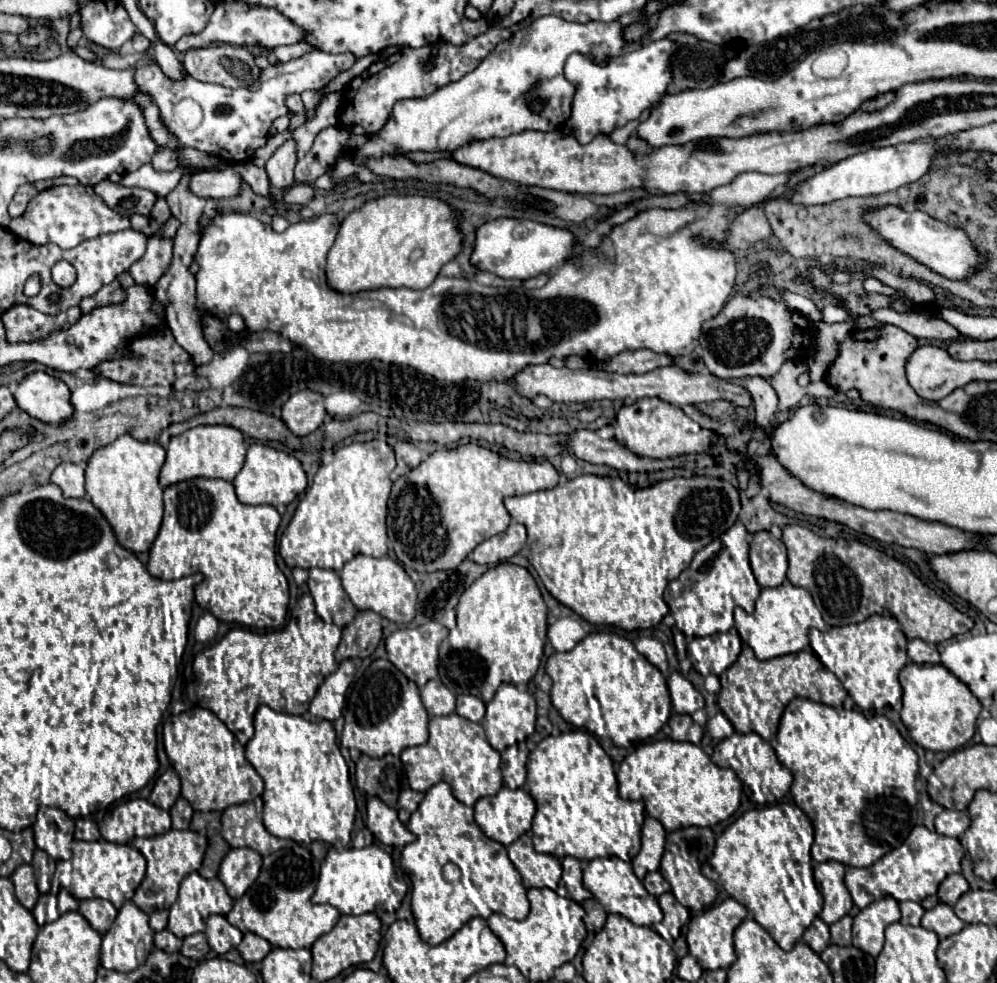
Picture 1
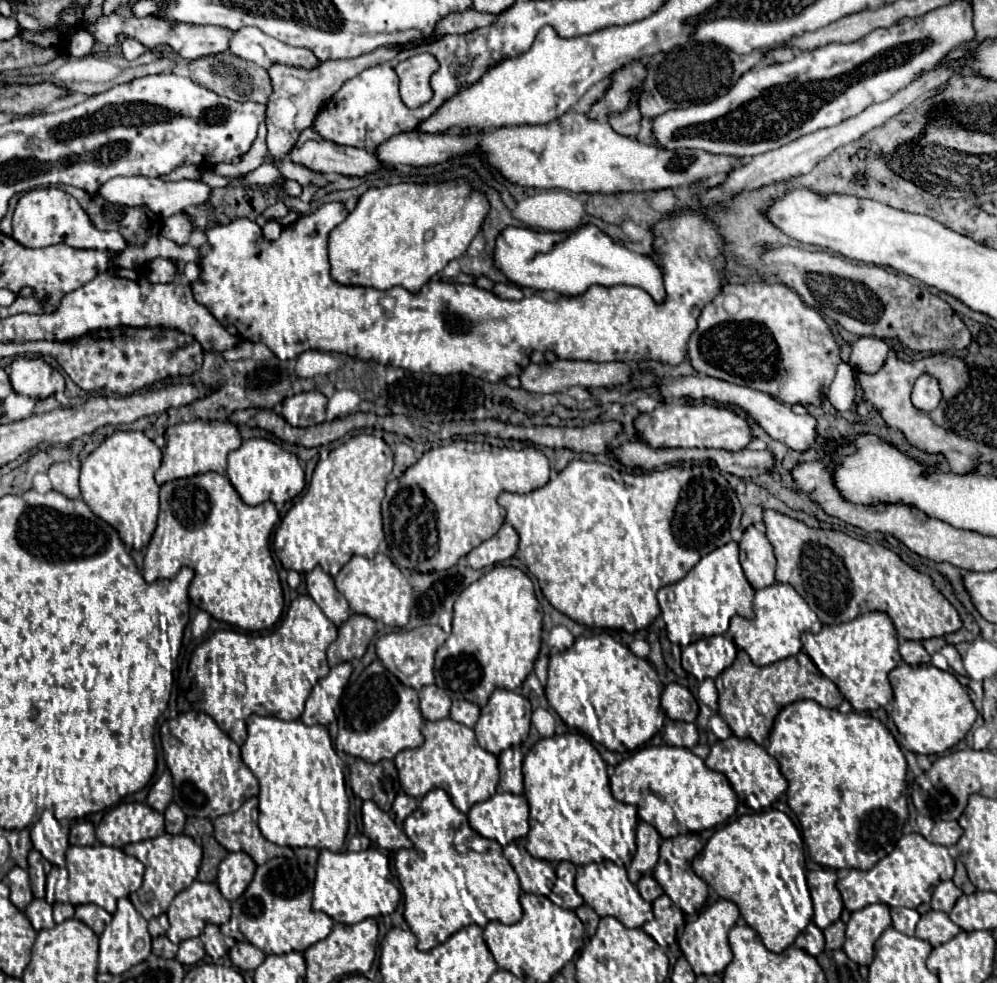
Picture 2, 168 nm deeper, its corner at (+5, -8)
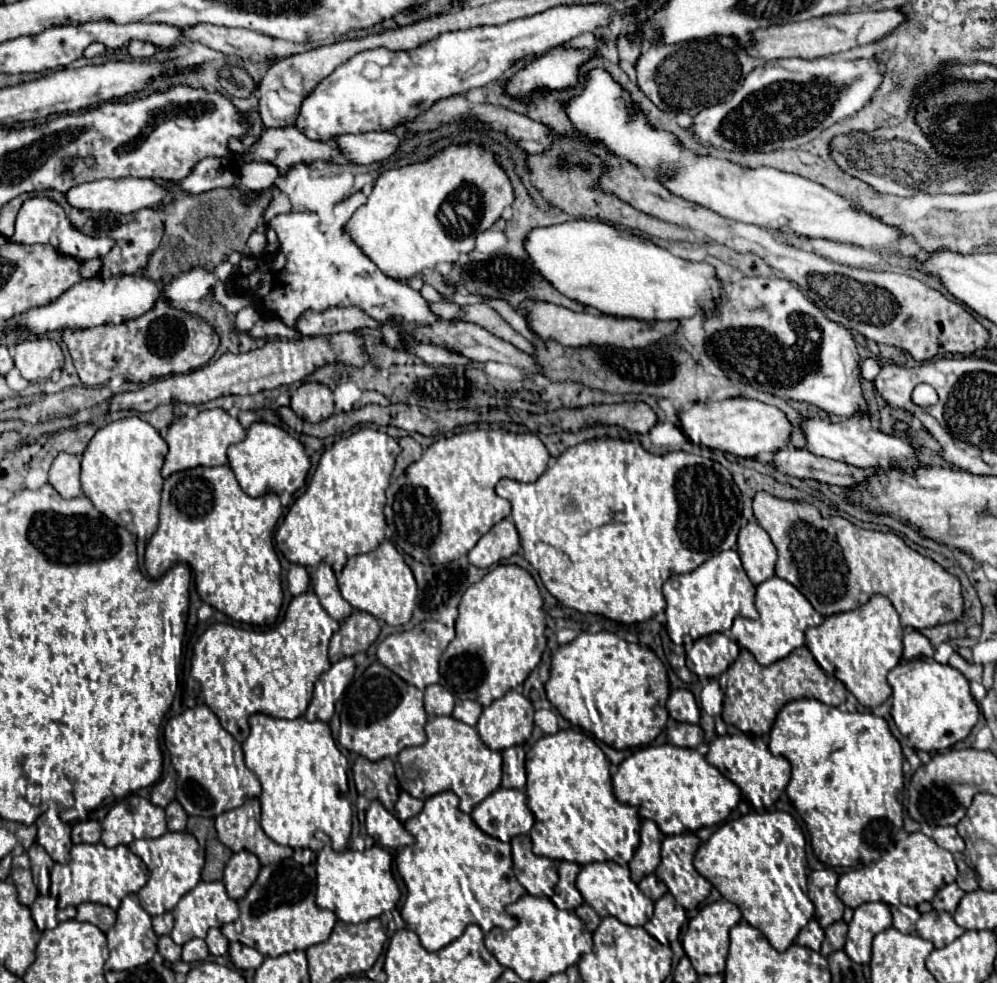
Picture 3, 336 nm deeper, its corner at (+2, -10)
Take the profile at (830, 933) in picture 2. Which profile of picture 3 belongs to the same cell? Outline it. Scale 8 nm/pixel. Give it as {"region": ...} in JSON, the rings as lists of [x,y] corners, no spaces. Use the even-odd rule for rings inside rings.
{"region":[[[843,920],[825,928],[825,938],[833,950],[841,950],[847,938],[848,924]]]}

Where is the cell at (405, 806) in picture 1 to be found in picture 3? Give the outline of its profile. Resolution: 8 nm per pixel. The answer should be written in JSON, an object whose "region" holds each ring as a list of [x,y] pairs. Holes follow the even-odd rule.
{"region":[[[401,792],[401,794],[399,794],[399,800],[397,800],[397,804],[395,804],[394,807],[394,814],[401,822],[405,822],[405,820],[409,820],[411,816],[419,814],[421,810],[423,810],[423,800],[413,798],[413,796],[407,794],[407,792]]]}

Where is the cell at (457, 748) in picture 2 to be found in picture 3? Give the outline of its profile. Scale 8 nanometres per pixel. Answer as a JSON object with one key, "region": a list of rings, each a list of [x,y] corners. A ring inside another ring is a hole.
{"region":[[[433,716],[433,718],[429,718],[429,722],[425,726],[425,732],[427,732],[427,742],[425,744],[401,750],[397,760],[395,760],[395,772],[397,772],[397,780],[399,780],[401,788],[405,792],[409,792],[411,796],[419,798],[419,800],[427,800],[429,796],[451,790],[459,796],[461,810],[465,814],[469,814],[479,802],[483,802],[491,792],[495,792],[495,788],[500,787],[501,752],[489,750],[483,742],[479,744],[477,730],[469,724],[465,724],[465,722],[457,722],[453,716]]]}

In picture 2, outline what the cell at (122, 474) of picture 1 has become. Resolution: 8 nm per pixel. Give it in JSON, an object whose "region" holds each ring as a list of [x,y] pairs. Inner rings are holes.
{"region":[[[114,432],[108,436],[80,468],[80,492],[90,510],[110,524],[122,538],[128,550],[144,550],[156,530],[160,510],[160,486],[154,482],[154,472],[160,468],[162,452],[146,438],[144,432]]]}

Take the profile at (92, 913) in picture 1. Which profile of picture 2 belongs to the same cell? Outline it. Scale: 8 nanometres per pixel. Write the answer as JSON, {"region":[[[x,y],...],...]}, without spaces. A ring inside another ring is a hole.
{"region":[[[82,904],[82,906],[76,906],[74,918],[78,918],[80,922],[84,922],[86,926],[90,926],[96,936],[100,936],[100,934],[104,932],[106,924],[112,920],[112,916],[110,916],[104,908],[100,908],[100,906],[96,906],[96,904]]]}

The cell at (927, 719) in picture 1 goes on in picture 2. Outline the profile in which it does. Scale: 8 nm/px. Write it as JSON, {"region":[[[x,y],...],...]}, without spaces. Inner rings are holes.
{"region":[[[900,664],[890,672],[888,678],[894,690],[892,720],[906,740],[906,750],[926,756],[944,754],[956,746],[972,728],[978,712],[954,674],[938,670],[932,664]]]}

